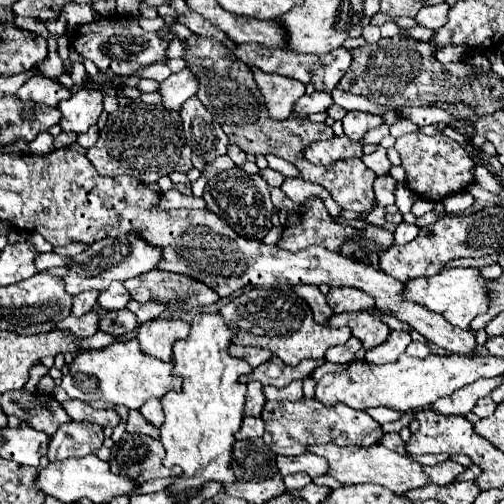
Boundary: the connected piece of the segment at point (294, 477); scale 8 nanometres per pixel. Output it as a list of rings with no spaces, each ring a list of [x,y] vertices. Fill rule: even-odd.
[[[291,473],[291,475],[285,477],[285,487],[289,491],[295,491],[295,489],[305,487],[309,481],[311,481],[311,477],[307,473]]]

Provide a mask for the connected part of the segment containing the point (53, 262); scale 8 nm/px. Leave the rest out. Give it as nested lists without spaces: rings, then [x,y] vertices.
[[[51,251],[51,253],[41,253],[39,259],[37,259],[37,269],[39,269],[39,271],[47,271],[47,269],[53,269],[53,267],[69,265],[71,261],[73,261],[73,257],[63,257],[63,255],[57,255],[55,251]]]

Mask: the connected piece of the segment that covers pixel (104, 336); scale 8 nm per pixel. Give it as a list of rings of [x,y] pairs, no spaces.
[[[97,331],[93,337],[83,339],[79,345],[81,345],[83,349],[97,349],[97,351],[101,351],[101,349],[113,345],[115,341],[117,341],[117,337],[113,337],[113,335],[109,335],[109,333],[103,333],[103,331]]]

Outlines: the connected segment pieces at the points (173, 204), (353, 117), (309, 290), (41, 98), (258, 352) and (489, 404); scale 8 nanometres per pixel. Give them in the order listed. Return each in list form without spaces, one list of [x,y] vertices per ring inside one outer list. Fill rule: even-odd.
[[[177,189],[165,191],[157,203],[159,209],[179,209],[179,207],[189,207],[189,209],[205,209],[205,201],[193,195],[183,195]]]
[[[349,111],[343,119],[343,127],[345,127],[345,135],[351,141],[361,141],[363,135],[377,125],[383,125],[385,119],[379,115],[371,115],[371,113],[361,113],[361,111]]]
[[[299,285],[299,287],[295,287],[295,293],[299,293],[301,297],[307,297],[307,299],[309,299],[309,305],[311,305],[311,309],[313,309],[315,321],[317,321],[319,325],[327,325],[329,319],[335,315],[335,313],[331,313],[331,309],[327,307],[325,295],[319,291],[319,287]]]
[[[33,75],[29,81],[23,83],[23,87],[17,91],[21,99],[31,99],[35,103],[45,103],[49,107],[57,107],[59,101],[69,99],[73,95],[73,89],[61,85],[55,79],[47,79],[43,75]]]
[[[233,345],[229,351],[231,351],[233,357],[245,359],[251,367],[259,367],[261,363],[265,363],[265,361],[269,361],[273,357],[273,353],[269,349],[263,349],[263,347],[239,347],[239,345]]]
[[[481,397],[473,407],[473,413],[477,413],[479,417],[491,417],[495,409],[497,409],[497,403],[491,397]]]

